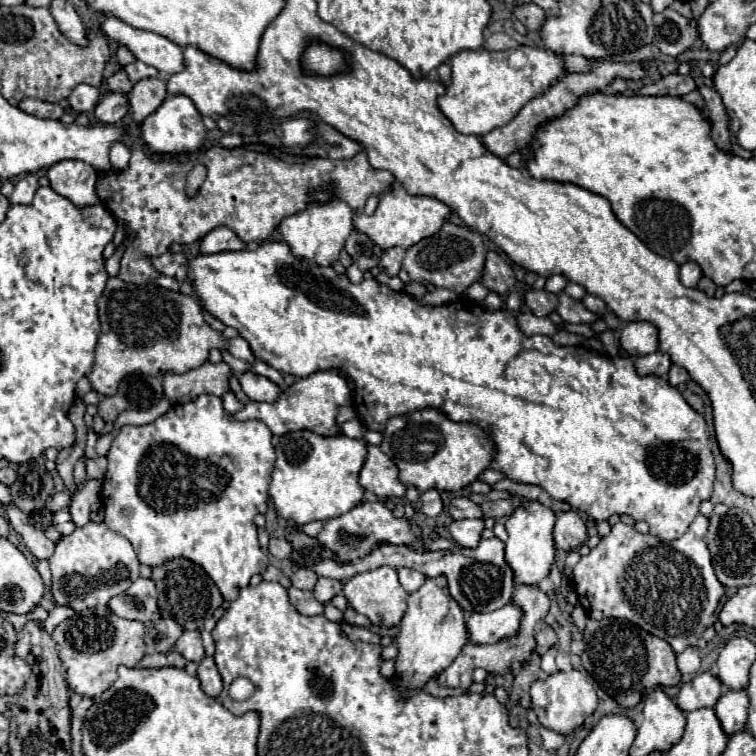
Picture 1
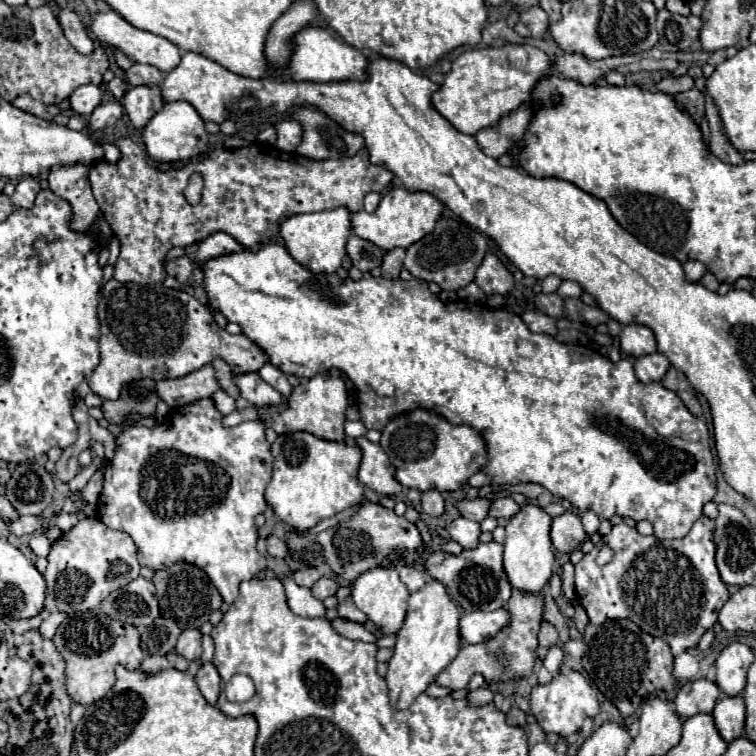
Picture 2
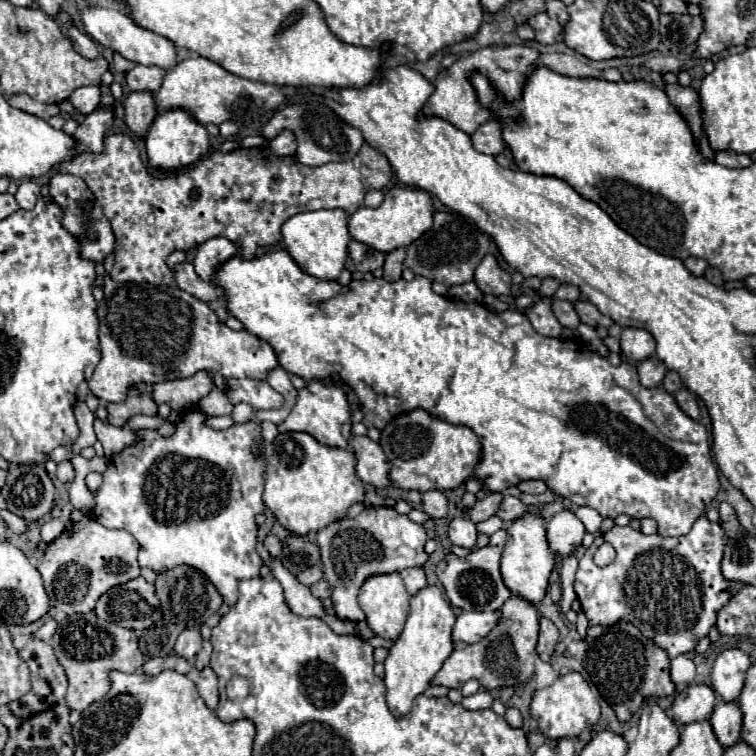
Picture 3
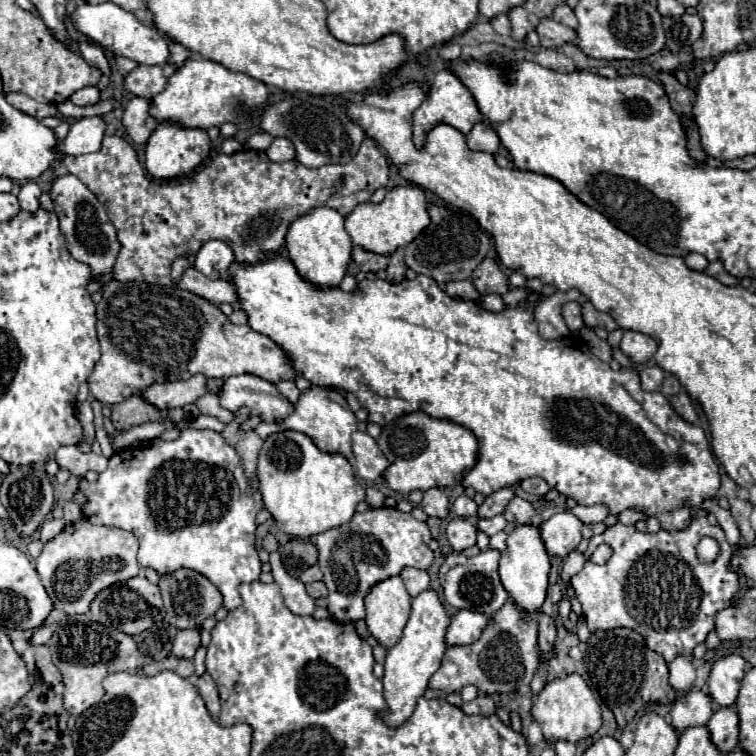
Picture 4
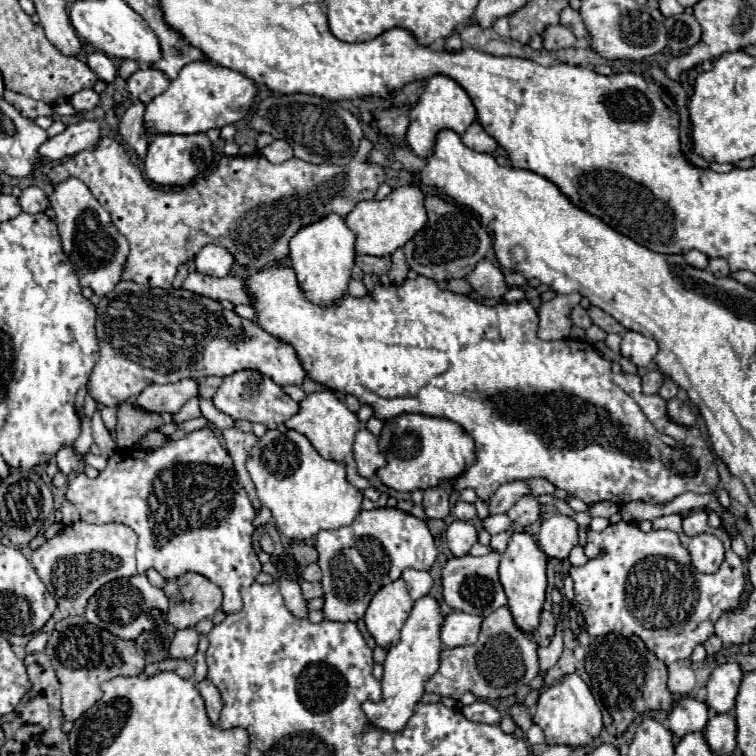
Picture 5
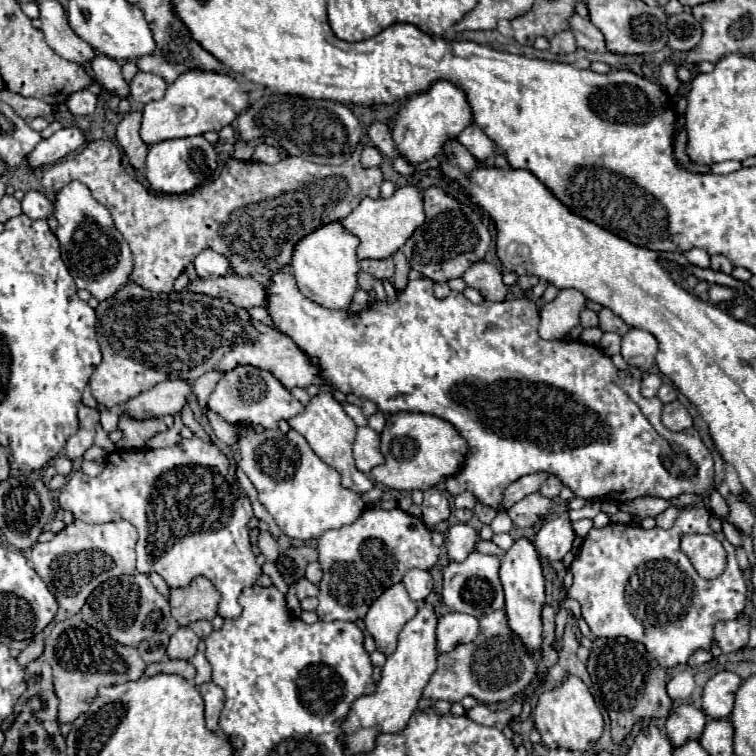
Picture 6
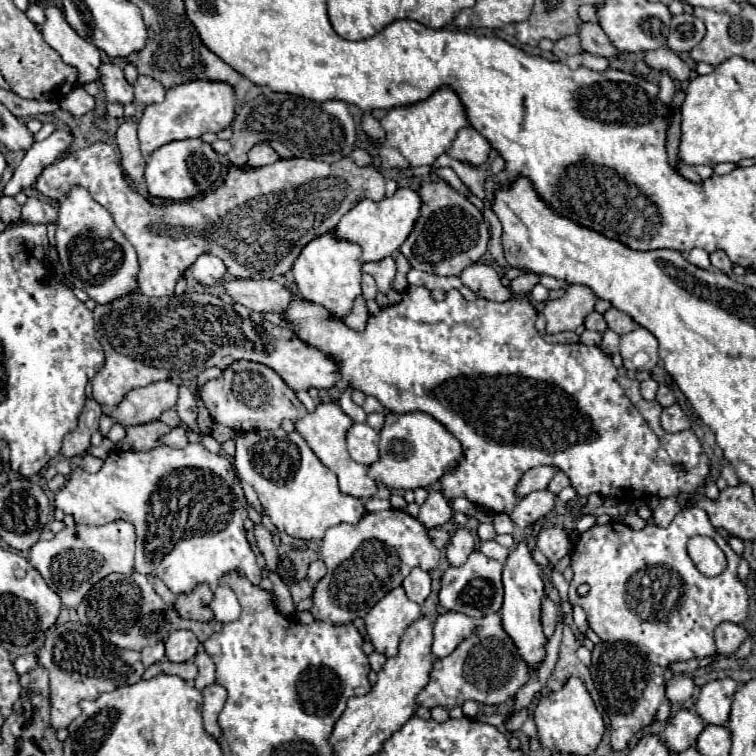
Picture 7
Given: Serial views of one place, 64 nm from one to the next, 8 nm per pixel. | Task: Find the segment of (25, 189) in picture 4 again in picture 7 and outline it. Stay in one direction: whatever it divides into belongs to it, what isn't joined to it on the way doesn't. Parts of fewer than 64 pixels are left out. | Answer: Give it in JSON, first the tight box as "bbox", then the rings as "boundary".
{"bbox":[22,198,58,224],"boundary":[[[28,198],[28,202],[22,206],[22,220],[24,224],[56,224],[58,208],[42,198]]]}

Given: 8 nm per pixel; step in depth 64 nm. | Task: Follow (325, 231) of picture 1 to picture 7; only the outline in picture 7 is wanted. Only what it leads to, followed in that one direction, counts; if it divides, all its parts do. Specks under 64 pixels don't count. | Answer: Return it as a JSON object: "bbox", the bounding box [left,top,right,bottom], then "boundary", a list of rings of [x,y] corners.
{"bbox":[292,234,362,318],"boundary":[[[332,234],[320,236],[304,246],[304,252],[298,256],[292,274],[298,286],[298,292],[308,302],[320,304],[326,310],[334,312],[336,318],[344,318],[350,314],[354,300],[362,294],[360,280],[362,280],[362,262],[360,262],[360,246],[336,240]]]}

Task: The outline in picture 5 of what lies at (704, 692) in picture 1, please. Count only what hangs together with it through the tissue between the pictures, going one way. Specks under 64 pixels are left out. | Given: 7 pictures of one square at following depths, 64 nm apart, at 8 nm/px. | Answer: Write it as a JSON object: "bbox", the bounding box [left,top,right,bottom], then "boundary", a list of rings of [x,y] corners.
{"bbox":[668,698,708,742],"boundary":[[[682,698],[668,714],[668,730],[678,742],[688,732],[702,732],[708,722],[708,706],[694,698]]]}

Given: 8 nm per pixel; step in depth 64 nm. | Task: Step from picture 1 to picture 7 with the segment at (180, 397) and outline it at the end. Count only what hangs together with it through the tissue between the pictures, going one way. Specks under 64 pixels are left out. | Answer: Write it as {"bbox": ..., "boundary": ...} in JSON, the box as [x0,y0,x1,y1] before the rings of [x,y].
{"bbox":[108,380,178,426],"boundary":[[[170,380],[166,382],[154,382],[142,388],[130,390],[124,400],[108,410],[108,416],[114,418],[114,422],[128,426],[148,424],[160,418],[160,414],[168,408],[174,408],[178,400],[178,386]]]}

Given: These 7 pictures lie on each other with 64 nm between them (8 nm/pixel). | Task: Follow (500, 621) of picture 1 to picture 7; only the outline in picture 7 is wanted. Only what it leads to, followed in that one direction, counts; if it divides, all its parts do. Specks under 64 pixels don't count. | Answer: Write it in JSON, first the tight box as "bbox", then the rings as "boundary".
{"bbox":[432,612,474,658],"boundary":[[[446,612],[434,620],[434,640],[432,640],[432,656],[444,658],[454,652],[456,644],[470,636],[474,628],[472,618],[460,616],[460,612]]]}

